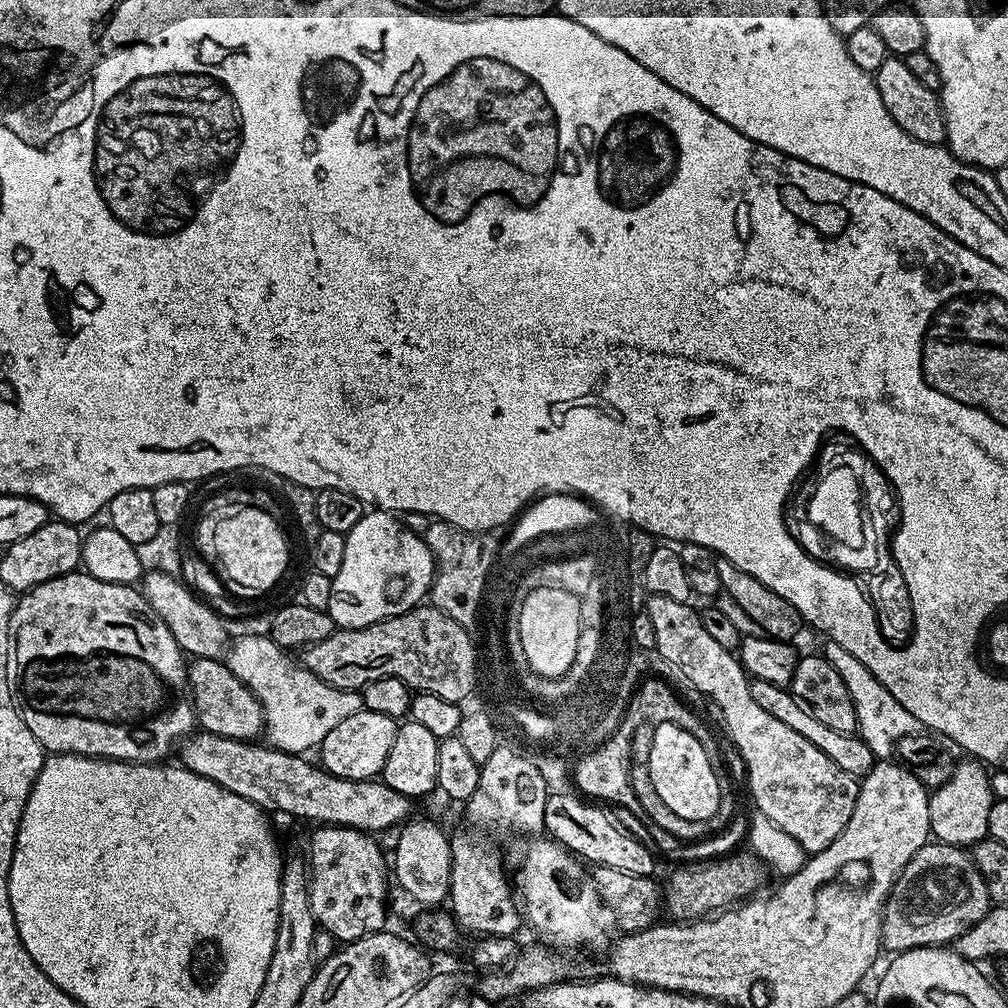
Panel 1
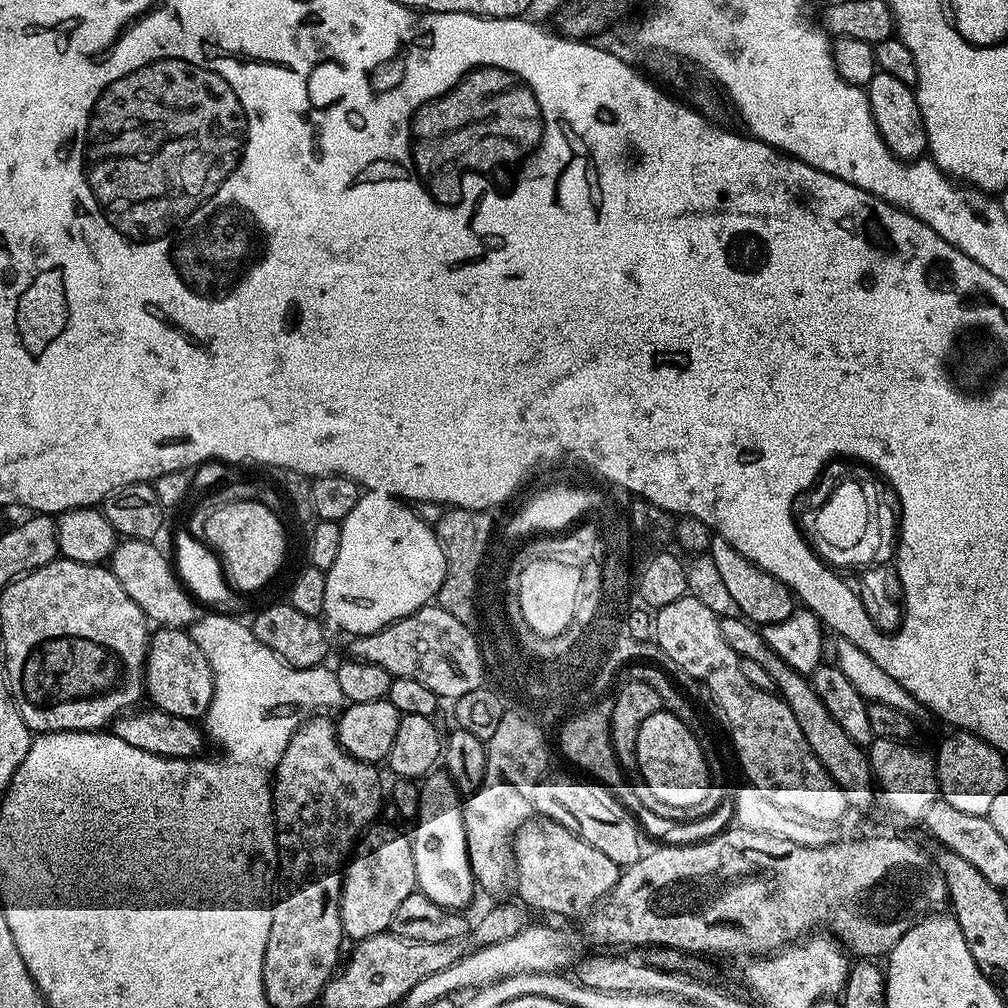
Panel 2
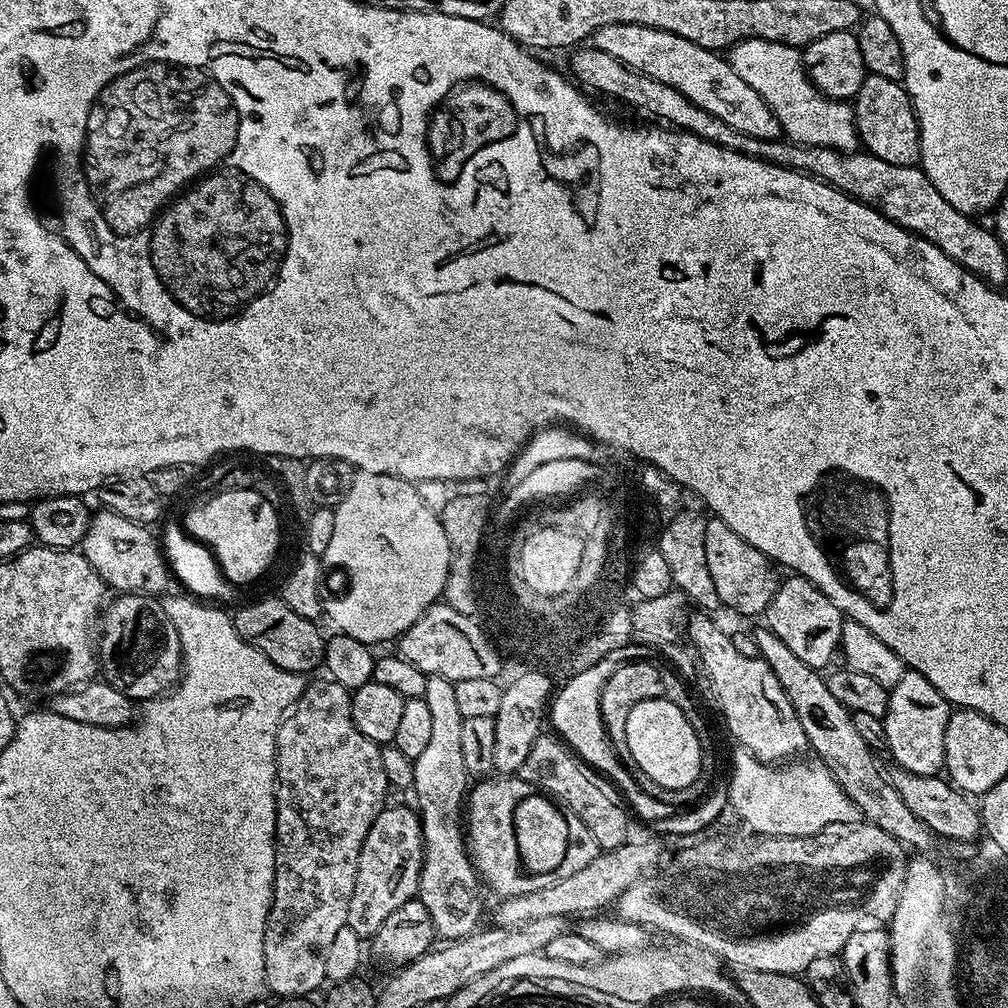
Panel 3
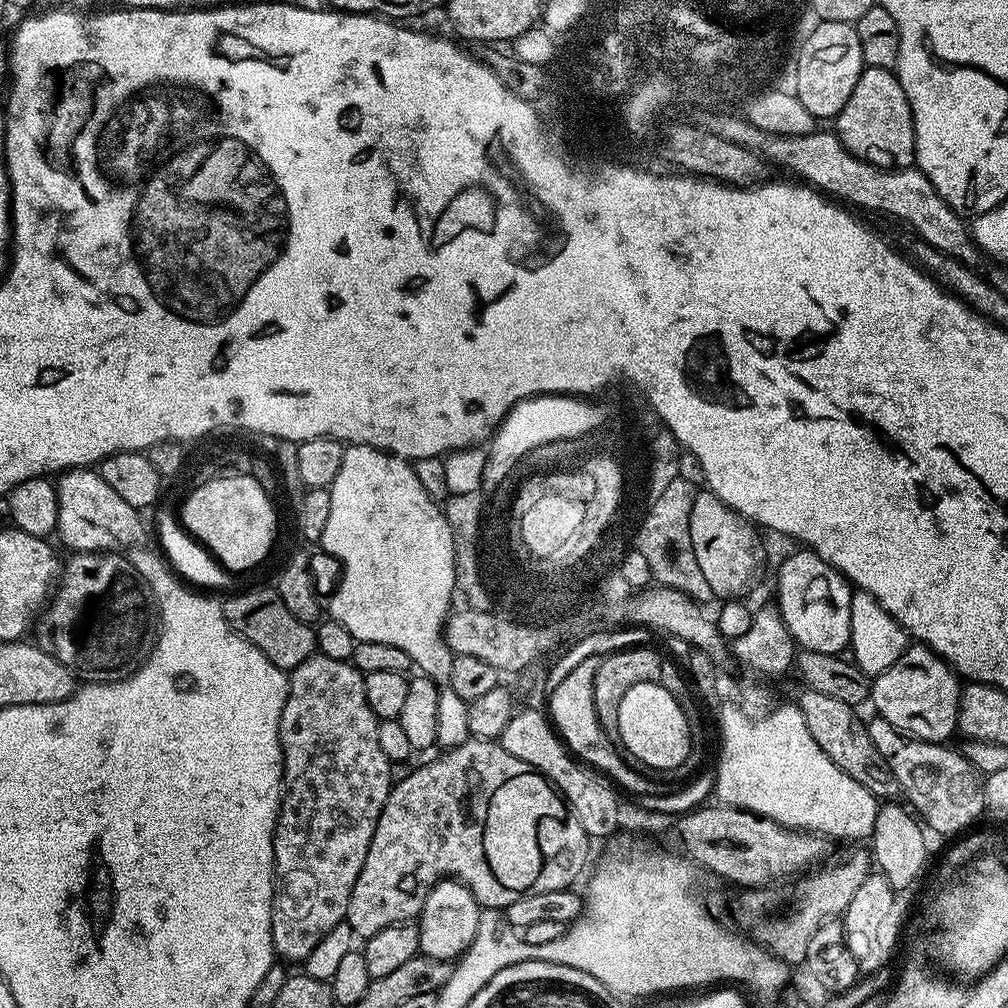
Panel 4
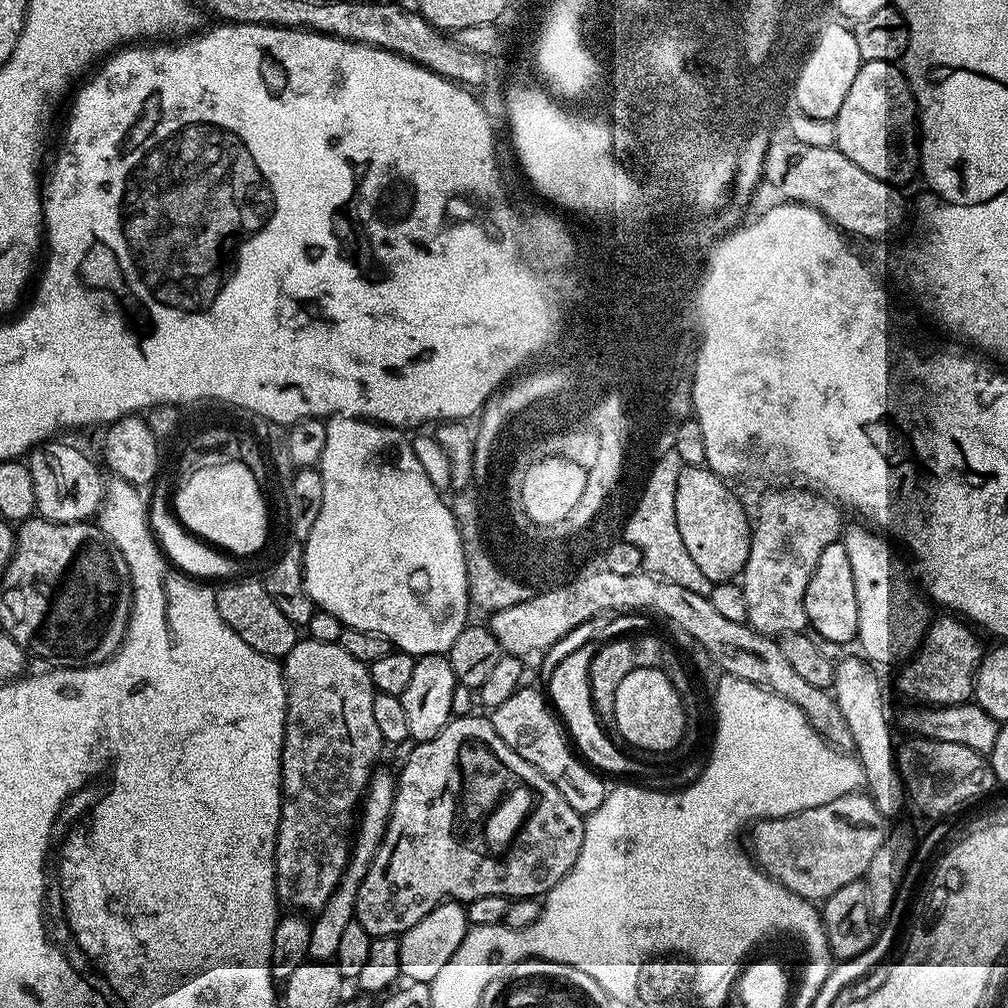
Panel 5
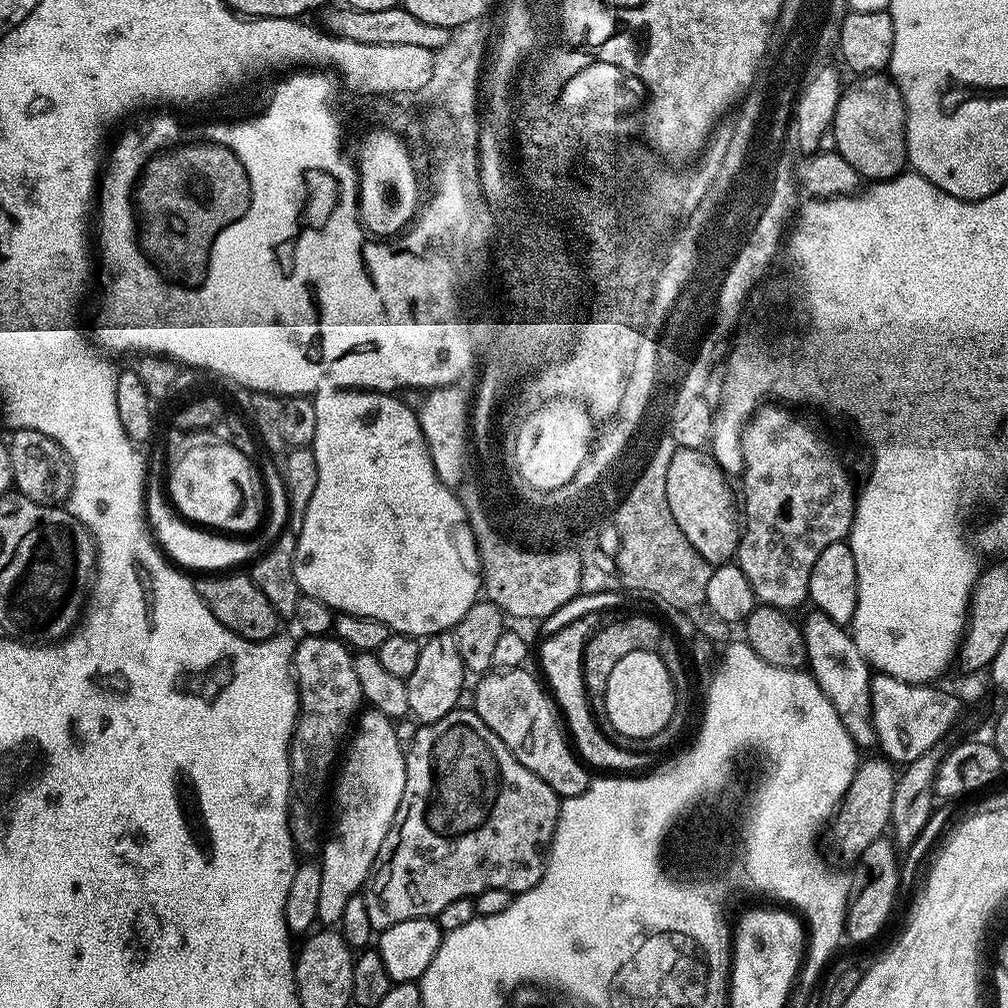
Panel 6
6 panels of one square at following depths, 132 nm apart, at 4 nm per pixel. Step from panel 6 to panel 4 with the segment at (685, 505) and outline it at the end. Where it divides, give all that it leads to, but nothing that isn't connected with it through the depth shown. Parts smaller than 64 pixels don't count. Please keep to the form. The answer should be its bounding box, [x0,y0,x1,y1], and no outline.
[686,495,764,601]

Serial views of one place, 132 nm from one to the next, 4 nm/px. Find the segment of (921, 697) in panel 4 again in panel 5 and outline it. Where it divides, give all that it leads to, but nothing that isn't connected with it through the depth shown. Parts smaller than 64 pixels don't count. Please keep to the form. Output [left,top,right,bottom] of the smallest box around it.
[896,614,986,706]

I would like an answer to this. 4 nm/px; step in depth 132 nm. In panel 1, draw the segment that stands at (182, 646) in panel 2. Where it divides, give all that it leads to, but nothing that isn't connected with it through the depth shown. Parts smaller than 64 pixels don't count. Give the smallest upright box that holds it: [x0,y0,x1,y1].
[187,657,266,741]

